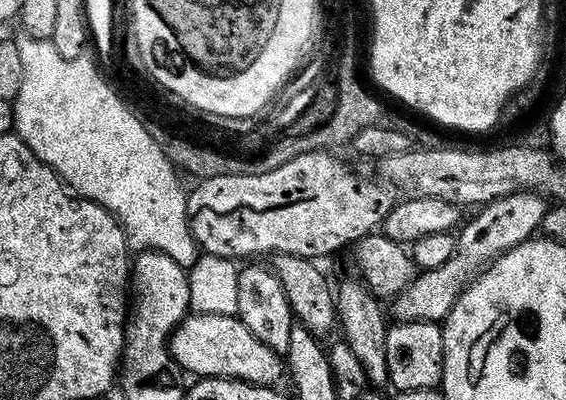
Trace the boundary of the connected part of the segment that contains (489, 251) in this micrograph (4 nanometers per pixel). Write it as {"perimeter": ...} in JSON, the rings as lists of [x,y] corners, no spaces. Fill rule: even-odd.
{"perimeter":[[[531,191],[519,192],[516,195],[498,199],[491,204],[481,207],[477,214],[468,224],[467,222],[461,227],[461,234],[457,235],[453,243],[453,249],[450,260],[444,263],[442,267],[421,273],[413,278],[412,282],[405,290],[403,290],[397,298],[394,299],[396,306],[397,319],[400,322],[434,322],[444,324],[444,321],[452,314],[452,309],[456,306],[456,297],[459,296],[460,290],[474,283],[480,276],[480,268],[486,267],[488,264],[493,265],[498,257],[507,253],[511,253],[517,246],[524,245],[529,241],[530,236],[540,226],[541,228],[547,221],[550,212],[549,205],[544,202],[540,206],[540,214],[531,214],[530,210],[536,210],[536,206],[530,206],[530,199],[533,198]]]}

